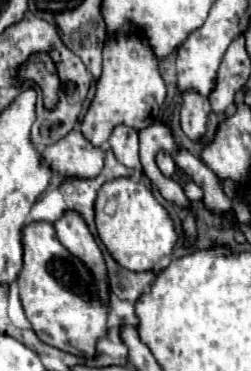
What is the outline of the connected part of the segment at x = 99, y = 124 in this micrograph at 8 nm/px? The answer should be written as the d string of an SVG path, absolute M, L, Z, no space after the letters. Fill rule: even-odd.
M108 36L102 52L102 76L96 82L96 98L82 120L82 132L92 144L104 146L112 130L120 124L136 130L148 128L156 120L164 100L166 84L160 74L160 60L152 46L134 36Z

